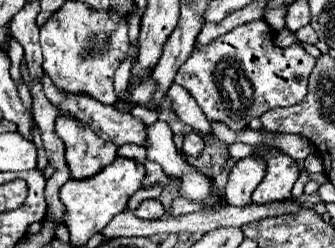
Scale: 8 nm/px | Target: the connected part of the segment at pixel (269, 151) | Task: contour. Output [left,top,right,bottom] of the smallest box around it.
[252,146,298,204]

